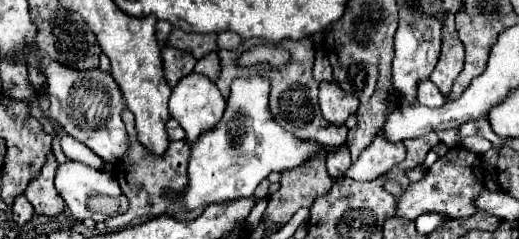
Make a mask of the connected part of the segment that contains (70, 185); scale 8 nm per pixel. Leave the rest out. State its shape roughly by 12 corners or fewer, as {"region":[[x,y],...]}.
{"region":[[68,160],[54,182],[72,216],[104,222],[126,212],[112,172]]}

